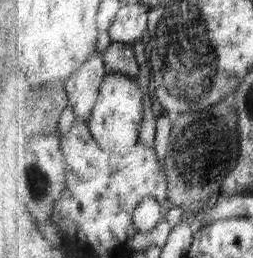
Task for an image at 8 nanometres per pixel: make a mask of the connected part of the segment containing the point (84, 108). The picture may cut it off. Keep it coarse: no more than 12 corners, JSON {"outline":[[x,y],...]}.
{"outline":[[104,56],[66,81],[66,103],[89,123],[107,74]]}

